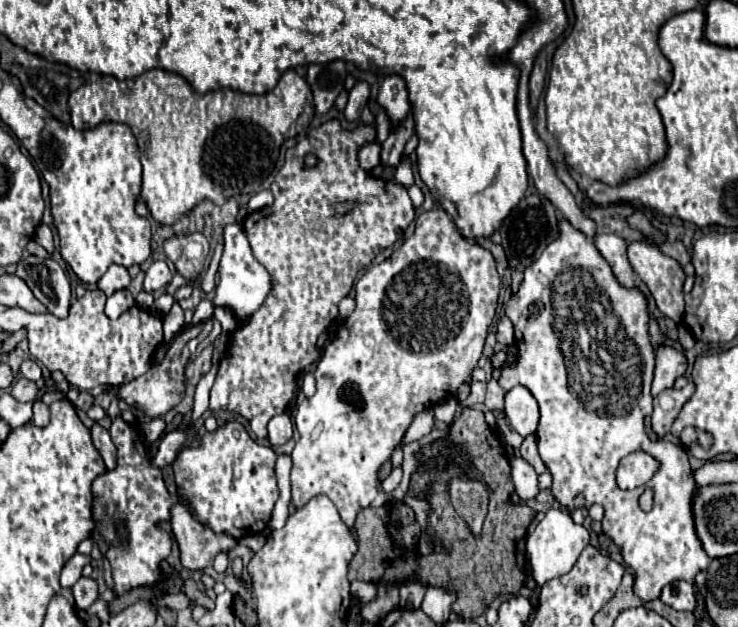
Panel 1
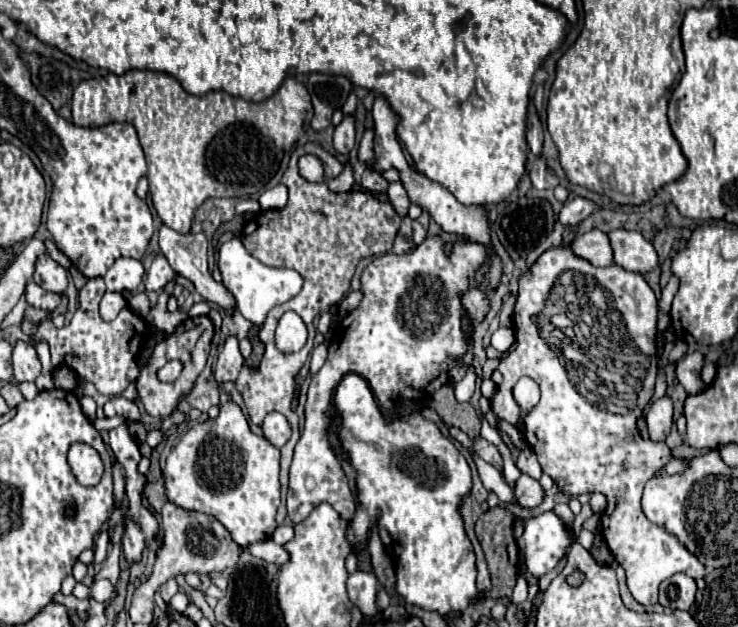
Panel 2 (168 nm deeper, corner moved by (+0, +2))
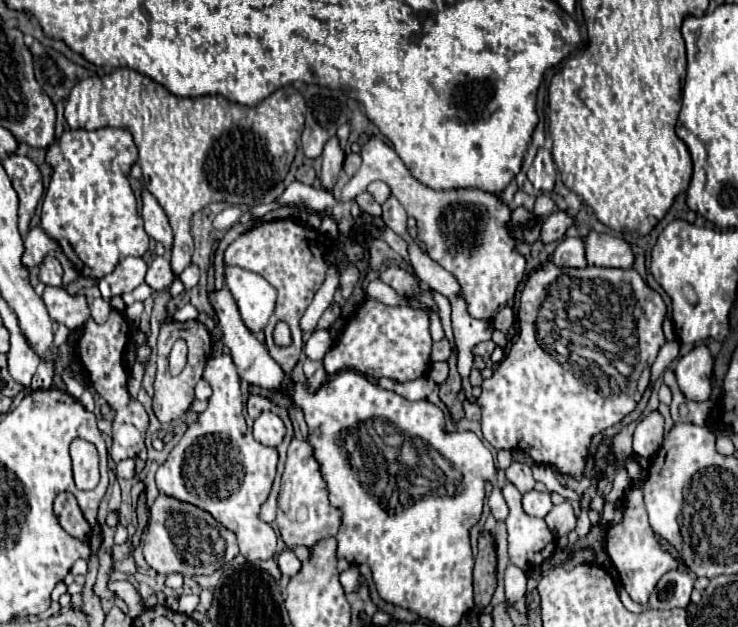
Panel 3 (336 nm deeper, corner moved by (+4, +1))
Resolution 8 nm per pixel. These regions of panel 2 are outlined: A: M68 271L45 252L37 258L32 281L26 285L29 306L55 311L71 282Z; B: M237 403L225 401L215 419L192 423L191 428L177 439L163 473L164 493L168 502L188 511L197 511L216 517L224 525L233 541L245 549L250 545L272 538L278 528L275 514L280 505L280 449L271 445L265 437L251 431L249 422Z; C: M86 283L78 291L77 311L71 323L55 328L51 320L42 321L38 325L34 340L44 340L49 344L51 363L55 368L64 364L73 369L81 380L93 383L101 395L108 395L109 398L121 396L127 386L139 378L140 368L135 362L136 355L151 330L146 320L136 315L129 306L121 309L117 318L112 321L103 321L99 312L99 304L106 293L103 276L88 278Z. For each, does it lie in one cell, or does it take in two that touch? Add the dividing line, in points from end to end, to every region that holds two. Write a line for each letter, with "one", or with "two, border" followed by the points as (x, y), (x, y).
A: two, border (32, 281), (46, 290), (61, 294)
B: one
C: one

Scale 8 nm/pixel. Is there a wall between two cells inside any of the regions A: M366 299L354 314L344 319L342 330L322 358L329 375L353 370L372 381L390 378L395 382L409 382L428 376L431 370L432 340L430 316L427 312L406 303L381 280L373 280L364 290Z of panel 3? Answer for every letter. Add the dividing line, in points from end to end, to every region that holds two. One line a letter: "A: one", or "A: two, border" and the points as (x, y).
A: two, border (366, 298), (368, 296), (374, 297), (389, 305), (406, 303)

